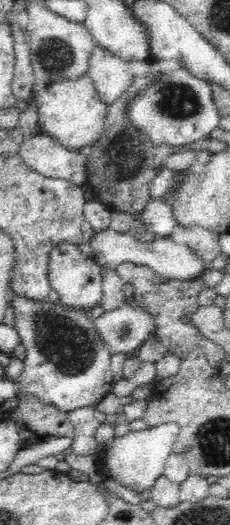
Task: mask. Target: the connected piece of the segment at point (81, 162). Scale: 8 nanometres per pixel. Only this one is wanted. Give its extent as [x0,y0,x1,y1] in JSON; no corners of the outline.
[20,133,88,185]

